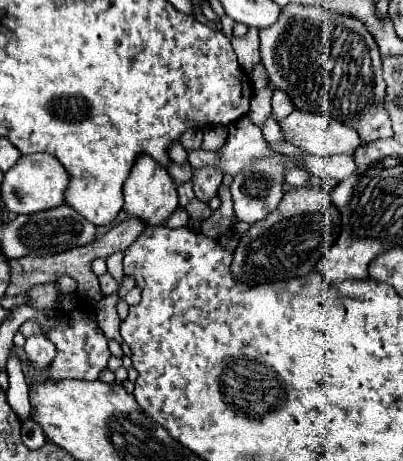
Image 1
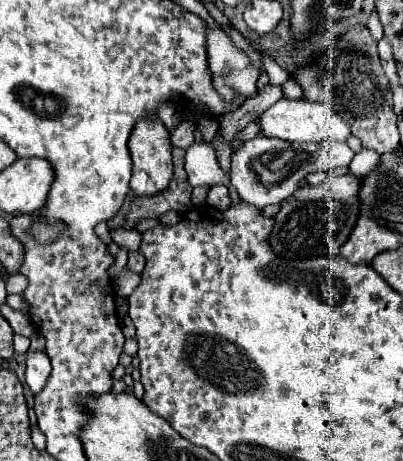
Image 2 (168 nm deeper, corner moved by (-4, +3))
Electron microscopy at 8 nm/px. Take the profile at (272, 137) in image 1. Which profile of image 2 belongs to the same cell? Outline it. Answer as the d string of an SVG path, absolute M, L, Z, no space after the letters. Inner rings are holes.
M263 55L263 65L267 69L267 75L269 75L269 83L271 85L283 85L289 79L289 73L283 67L279 67L271 57Z

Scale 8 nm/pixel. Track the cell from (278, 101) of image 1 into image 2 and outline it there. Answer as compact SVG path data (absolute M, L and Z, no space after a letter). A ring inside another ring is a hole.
M289 79L281 89L283 89L283 95L285 95L287 99L301 99L301 97L303 97L301 87L299 87L293 79Z

